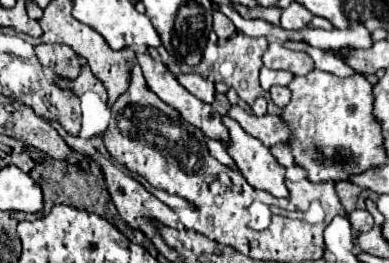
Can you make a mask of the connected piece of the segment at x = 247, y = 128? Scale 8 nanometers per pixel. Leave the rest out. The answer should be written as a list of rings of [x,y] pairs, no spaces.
[[[232,106],[228,112],[230,118],[238,120],[238,124],[244,128],[244,132],[248,132],[250,136],[262,140],[268,148],[276,146],[276,144],[286,144],[290,146],[292,142],[292,132],[288,128],[288,124],[280,118],[280,116],[254,116],[244,112],[238,106]]]

